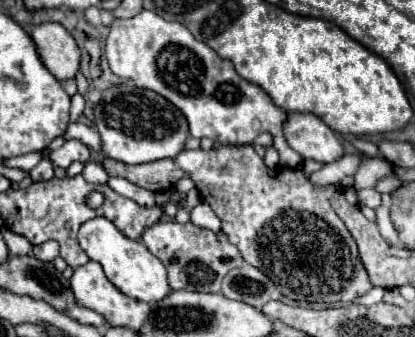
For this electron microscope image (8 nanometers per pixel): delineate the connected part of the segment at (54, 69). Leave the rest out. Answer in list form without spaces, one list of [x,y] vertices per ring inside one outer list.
[[[39,24],[29,32],[29,36],[37,48],[41,62],[59,82],[75,76],[75,72],[79,70],[81,52],[73,36],[61,24]]]

